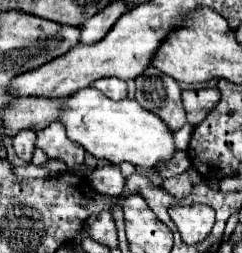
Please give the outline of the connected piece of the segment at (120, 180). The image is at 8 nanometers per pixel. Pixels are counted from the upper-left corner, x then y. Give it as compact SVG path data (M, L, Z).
M108 165L108 167L102 167L102 169L94 169L94 173L88 179L90 179L90 185L98 193L108 195L108 197L118 197L122 193L124 181L126 181L116 165Z

